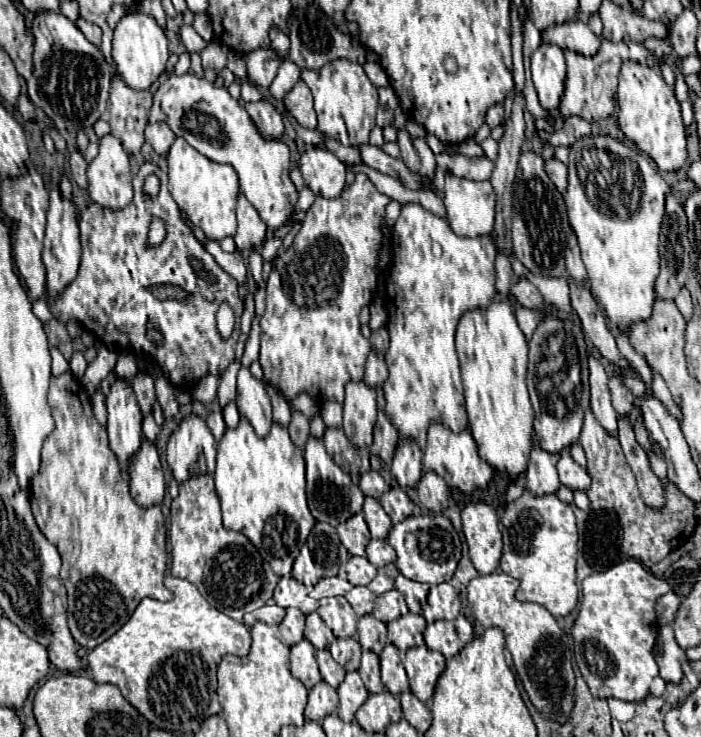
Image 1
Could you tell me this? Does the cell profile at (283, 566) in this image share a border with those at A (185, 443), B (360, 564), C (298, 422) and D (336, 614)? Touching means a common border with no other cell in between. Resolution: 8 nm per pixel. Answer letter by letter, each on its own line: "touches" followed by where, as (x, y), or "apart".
A: touches (215, 457)
B: apart
C: touches (292, 440)
D: apart

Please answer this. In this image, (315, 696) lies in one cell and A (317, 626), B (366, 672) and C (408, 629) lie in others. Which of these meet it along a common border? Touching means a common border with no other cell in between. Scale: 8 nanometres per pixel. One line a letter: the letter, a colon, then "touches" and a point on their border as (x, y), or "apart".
A: apart
B: apart
C: apart

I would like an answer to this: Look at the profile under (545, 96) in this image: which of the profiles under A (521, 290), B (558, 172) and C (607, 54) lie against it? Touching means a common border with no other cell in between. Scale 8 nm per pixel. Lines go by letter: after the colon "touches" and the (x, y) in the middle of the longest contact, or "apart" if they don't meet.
A: apart
B: apart
C: touches (565, 78)

